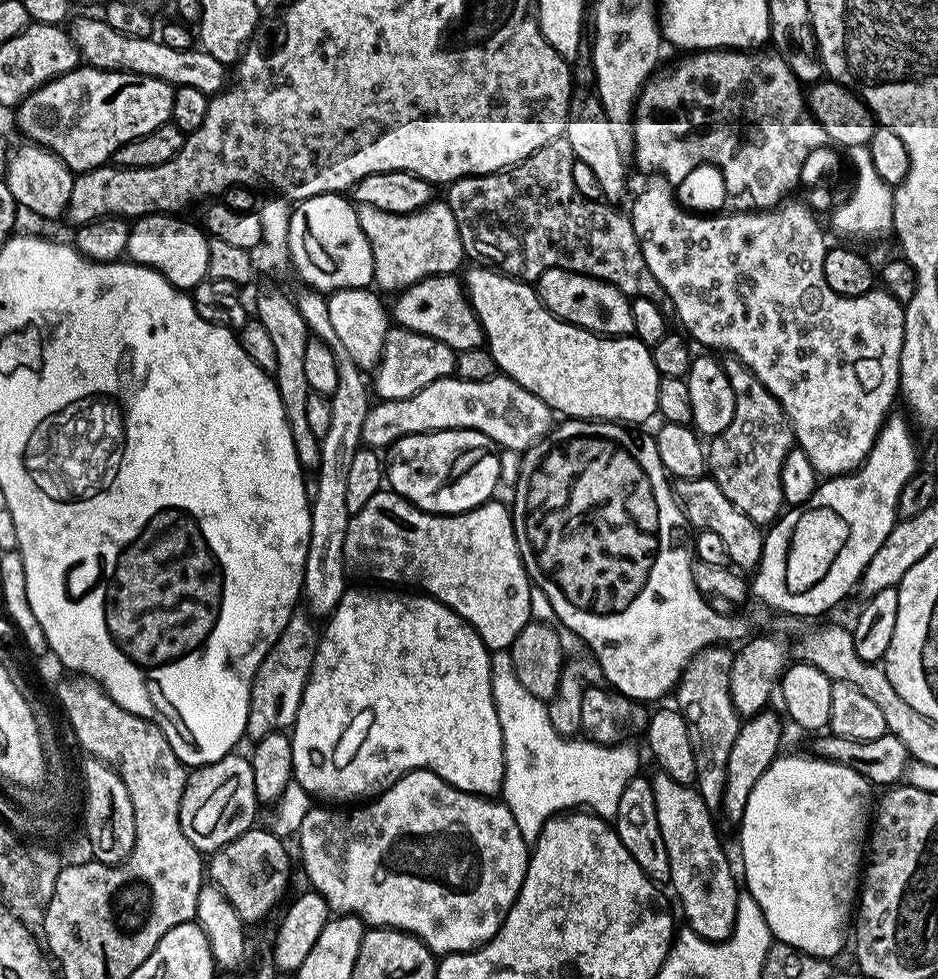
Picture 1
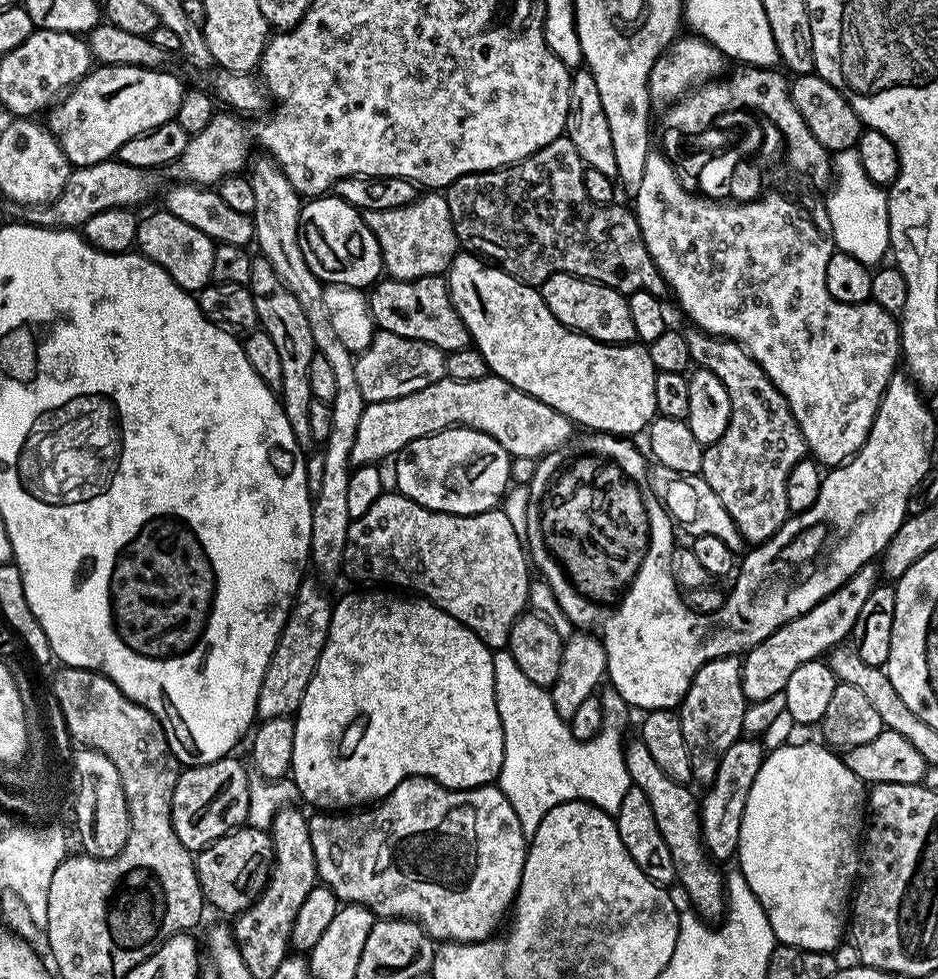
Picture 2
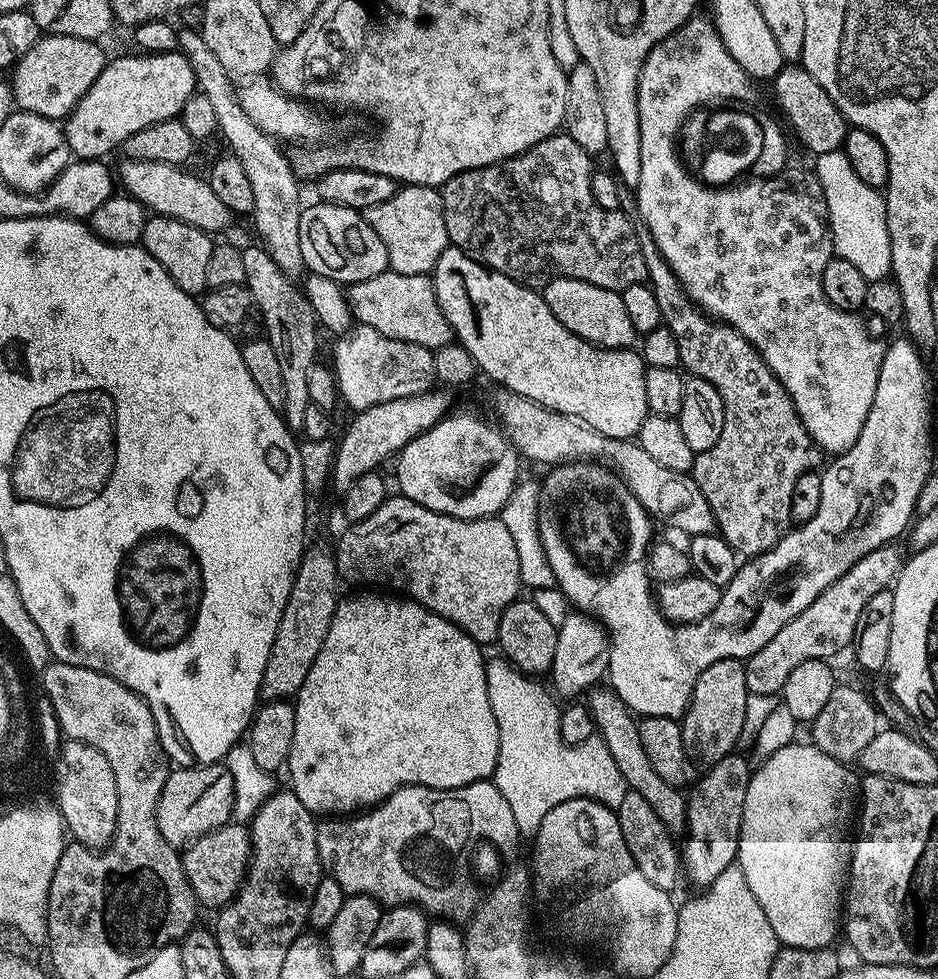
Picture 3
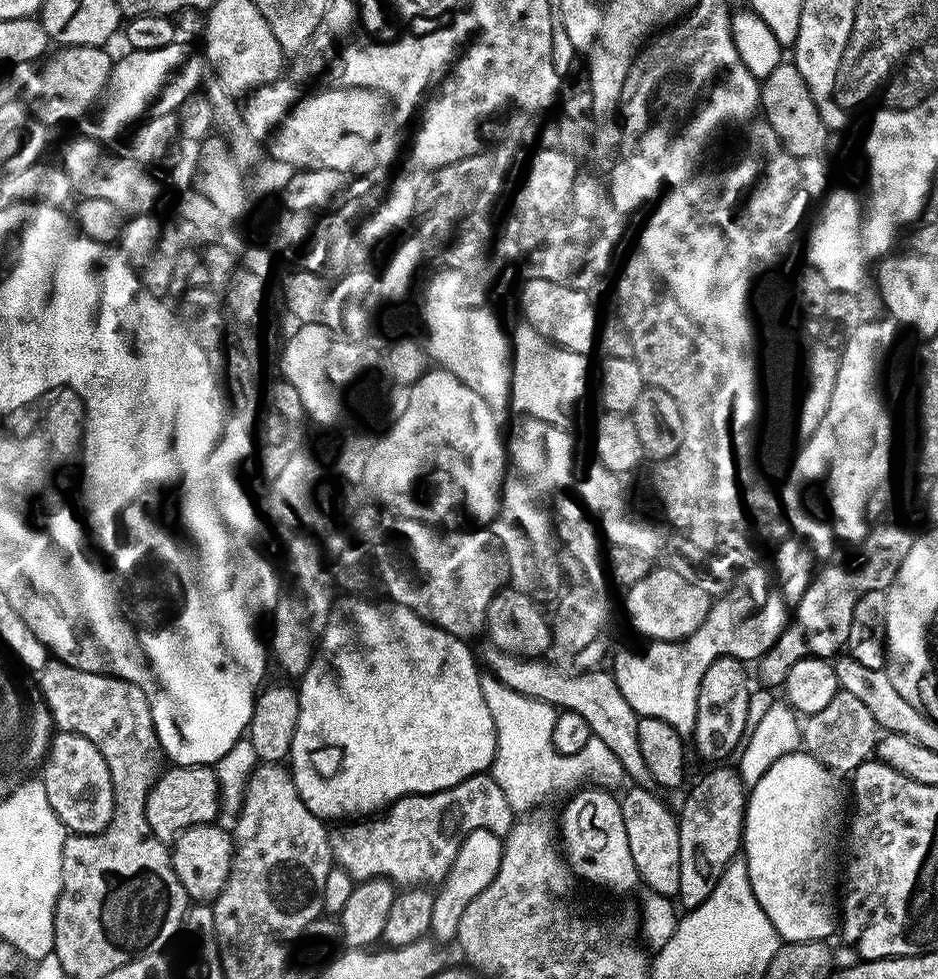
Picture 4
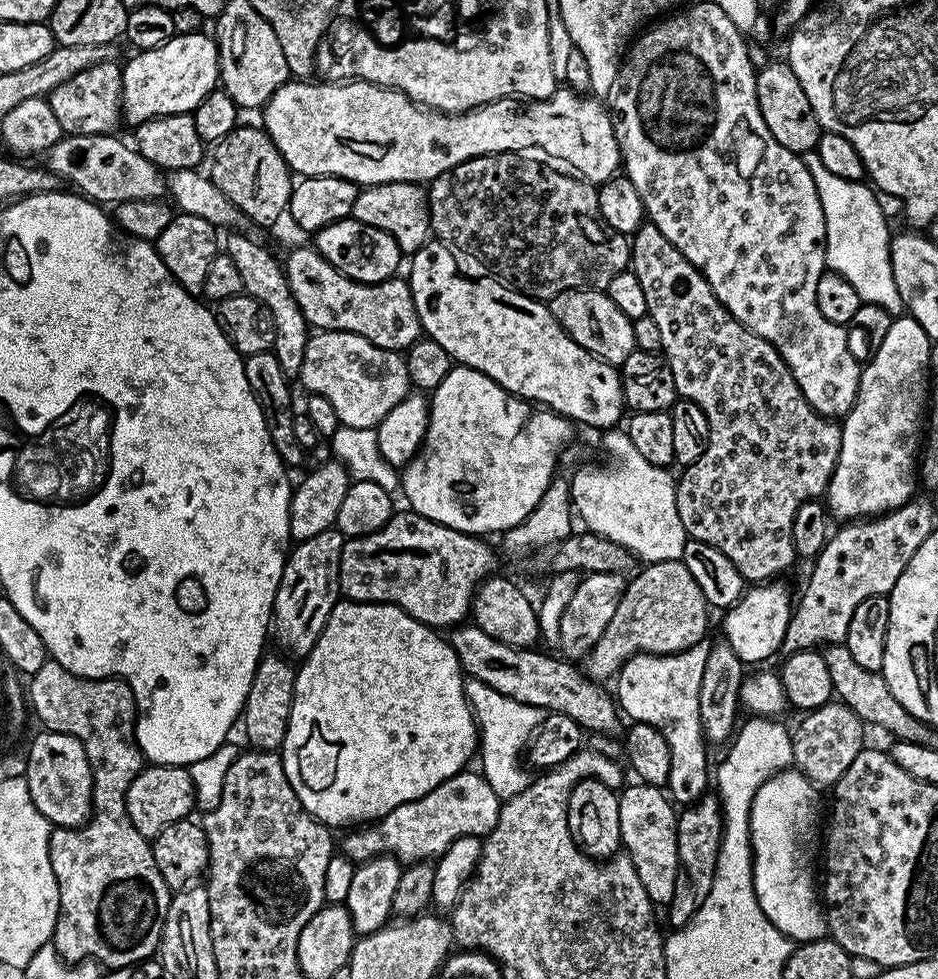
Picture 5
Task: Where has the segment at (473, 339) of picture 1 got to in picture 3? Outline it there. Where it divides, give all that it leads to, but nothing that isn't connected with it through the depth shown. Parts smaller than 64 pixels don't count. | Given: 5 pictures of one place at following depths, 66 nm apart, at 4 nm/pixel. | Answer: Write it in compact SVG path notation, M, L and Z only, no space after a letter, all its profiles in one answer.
M391 270L351 285L350 307L353 317L363 327L378 330L402 342L414 342L430 349L453 343L454 333L446 314L436 301L436 286L431 275L398 274Z

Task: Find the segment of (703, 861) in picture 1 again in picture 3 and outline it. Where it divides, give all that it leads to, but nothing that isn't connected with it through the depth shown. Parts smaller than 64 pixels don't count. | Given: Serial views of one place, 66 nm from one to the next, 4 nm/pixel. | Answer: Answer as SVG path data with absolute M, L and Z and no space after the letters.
M608 686L597 687L587 697L586 704L599 735L607 742L610 754L614 754L614 762L618 762L618 770L622 770L622 778L626 778L629 789L642 794L642 798L650 802L654 814L662 818L669 832L683 833L688 827L688 801L685 793L681 789L670 786L670 782L663 780L654 771L654 765L650 763L650 757L642 746L642 738L638 734L638 720L632 709L626 707L620 695Z

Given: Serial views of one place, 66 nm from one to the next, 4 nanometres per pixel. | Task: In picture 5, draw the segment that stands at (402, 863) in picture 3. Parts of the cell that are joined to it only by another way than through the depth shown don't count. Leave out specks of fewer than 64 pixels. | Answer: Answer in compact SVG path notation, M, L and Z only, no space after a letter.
M465 770L442 782L430 794L414 802L406 802L379 820L352 830L344 840L343 855L353 862L372 860L385 854L401 862L432 862L458 838L469 834L487 834L498 822L501 799L494 794L490 782L479 772Z

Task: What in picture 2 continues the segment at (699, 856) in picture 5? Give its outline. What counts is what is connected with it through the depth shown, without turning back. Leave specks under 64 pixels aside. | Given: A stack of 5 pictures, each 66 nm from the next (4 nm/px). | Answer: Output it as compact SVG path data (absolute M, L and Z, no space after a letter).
M741 738L730 746L730 750L726 750L726 754L722 754L722 762L718 762L718 774L714 774L705 791L708 793L699 801L702 842L713 861L721 862L737 855L746 798L750 798L750 786L754 786L754 778L758 778L765 755L766 749L759 739Z

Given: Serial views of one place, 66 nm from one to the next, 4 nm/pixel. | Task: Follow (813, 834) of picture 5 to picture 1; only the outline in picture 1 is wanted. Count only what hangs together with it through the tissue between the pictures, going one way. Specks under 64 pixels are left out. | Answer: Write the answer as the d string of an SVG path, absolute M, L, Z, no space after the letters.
M785 754L777 755L775 762L768 767L766 774L762 774L762 778L758 778L758 783L754 785L754 791L750 794L750 802L746 802L746 810L744 811L744 817L739 822L738 831L740 831L740 856L744 859L744 876L742 872L742 880L748 883L746 888L747 895L754 898L754 902L758 902L758 906L762 910L762 914L766 918L766 926L770 926L773 937L781 944L789 944L794 946L798 950L802 950L806 954L814 954L815 956L823 956L825 958L833 958L844 948L844 931L849 931L850 921L854 916L854 905L858 900L858 889L862 883L862 861L866 856L866 841L870 835L870 809L874 804L874 792L873 785L869 784L868 779L862 774L858 774L858 770L850 770L850 766L842 766L841 764L835 764L832 760L822 760L819 756L811 754L805 754L805 756L784 756Z

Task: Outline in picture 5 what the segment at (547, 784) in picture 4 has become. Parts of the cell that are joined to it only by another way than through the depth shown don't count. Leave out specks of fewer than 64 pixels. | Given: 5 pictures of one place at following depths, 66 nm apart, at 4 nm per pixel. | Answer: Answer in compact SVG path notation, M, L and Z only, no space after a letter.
M465 679L464 693L468 696L472 715L475 716L478 725L478 761L480 760L482 775L486 782L490 782L494 794L500 797L501 801L514 798L530 783L529 769L522 763L522 753L527 749L528 741L532 739L533 732L540 724L541 709L514 702L514 698L498 694L498 690L486 686L486 682L481 680Z

